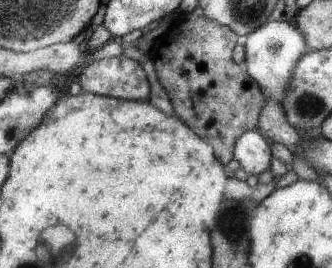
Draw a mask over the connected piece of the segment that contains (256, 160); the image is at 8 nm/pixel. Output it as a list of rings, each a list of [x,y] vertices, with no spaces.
[[[258,129],[244,133],[236,142],[234,156],[249,176],[272,168],[272,142]]]

